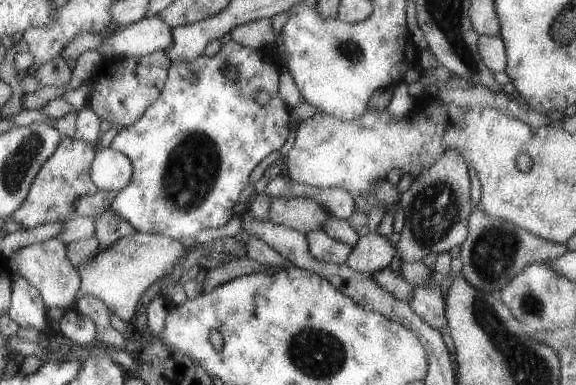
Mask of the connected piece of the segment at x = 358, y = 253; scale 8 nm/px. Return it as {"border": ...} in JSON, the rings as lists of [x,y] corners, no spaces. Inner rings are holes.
{"border":[[[374,231],[362,234],[362,238],[352,247],[345,263],[352,270],[369,275],[390,266],[397,252],[386,238],[388,236],[379,235]]]}

